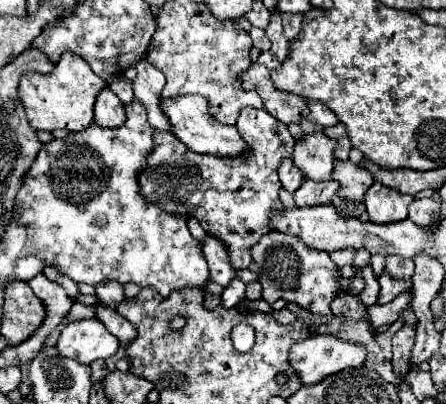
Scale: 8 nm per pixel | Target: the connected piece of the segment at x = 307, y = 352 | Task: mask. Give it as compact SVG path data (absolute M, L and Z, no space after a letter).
M309 336L289 350L289 362L303 384L319 384L323 378L365 362L361 344L343 342L333 336Z

